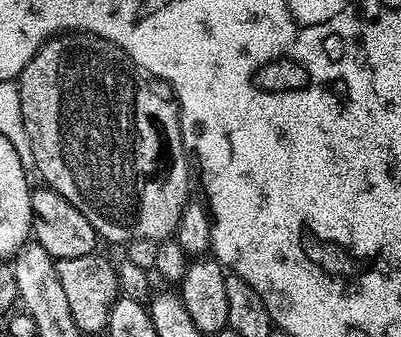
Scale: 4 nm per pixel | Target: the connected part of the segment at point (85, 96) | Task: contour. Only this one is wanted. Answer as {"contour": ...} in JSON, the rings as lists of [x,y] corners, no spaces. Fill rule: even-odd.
{"contour":[[[77,31],[63,32],[43,43],[16,78],[37,175],[92,223],[103,242],[173,238],[186,202],[192,197],[190,169],[186,166],[188,150],[182,143],[175,102],[165,101],[149,83],[123,49],[103,37]]]}

